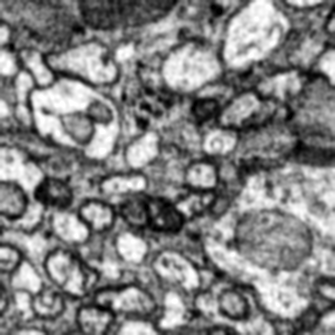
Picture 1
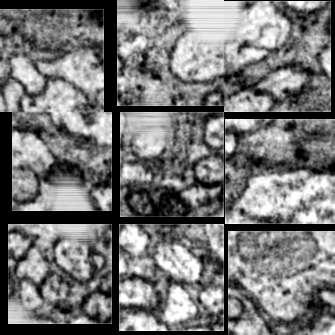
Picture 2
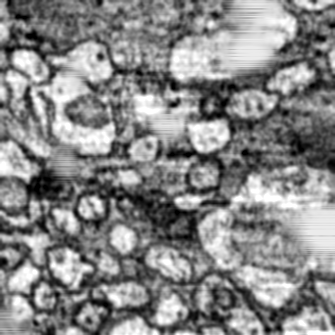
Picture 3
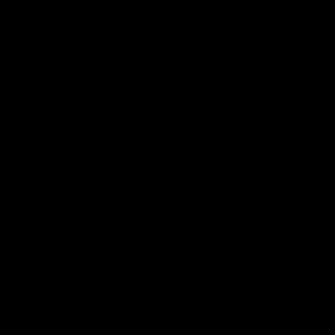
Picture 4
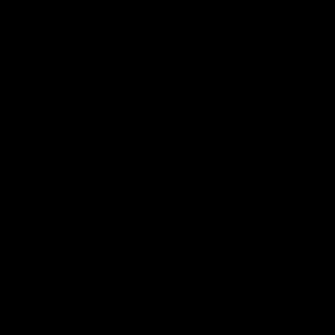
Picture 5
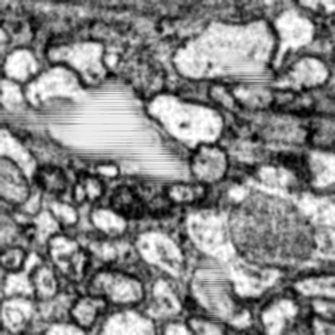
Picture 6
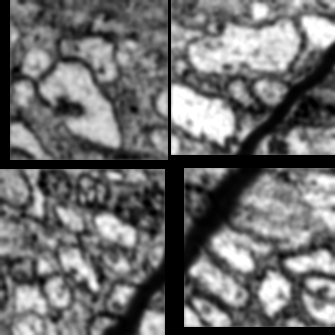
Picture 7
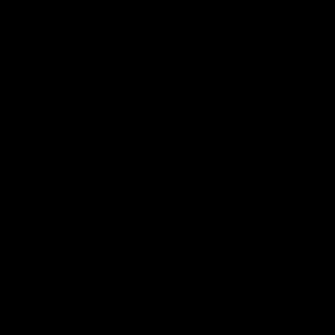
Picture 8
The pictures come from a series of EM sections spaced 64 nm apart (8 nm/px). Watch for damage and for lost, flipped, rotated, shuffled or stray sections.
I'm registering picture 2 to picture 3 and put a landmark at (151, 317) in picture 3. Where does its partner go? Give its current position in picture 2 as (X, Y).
(157, 313)

